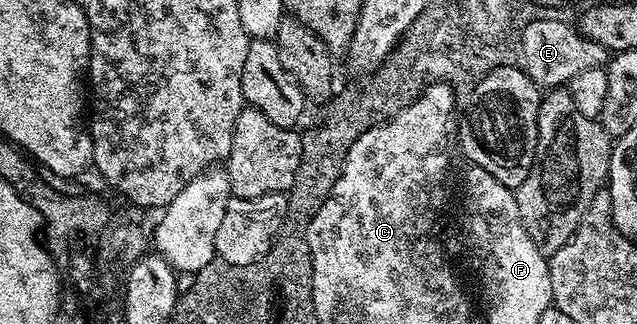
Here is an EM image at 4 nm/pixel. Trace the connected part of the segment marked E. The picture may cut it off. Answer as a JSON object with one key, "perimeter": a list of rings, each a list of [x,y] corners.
{"perimeter":[[[532,20],[523,25],[519,40],[518,60],[524,72],[534,83],[544,90],[567,85],[582,70],[605,67],[610,53],[598,42],[590,42],[580,33],[579,27],[567,24],[564,20]]]}

